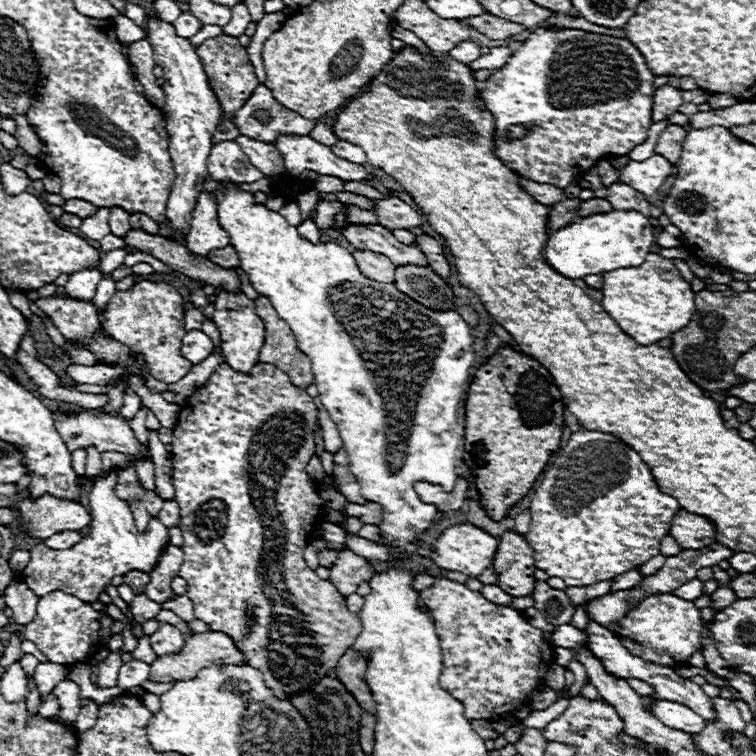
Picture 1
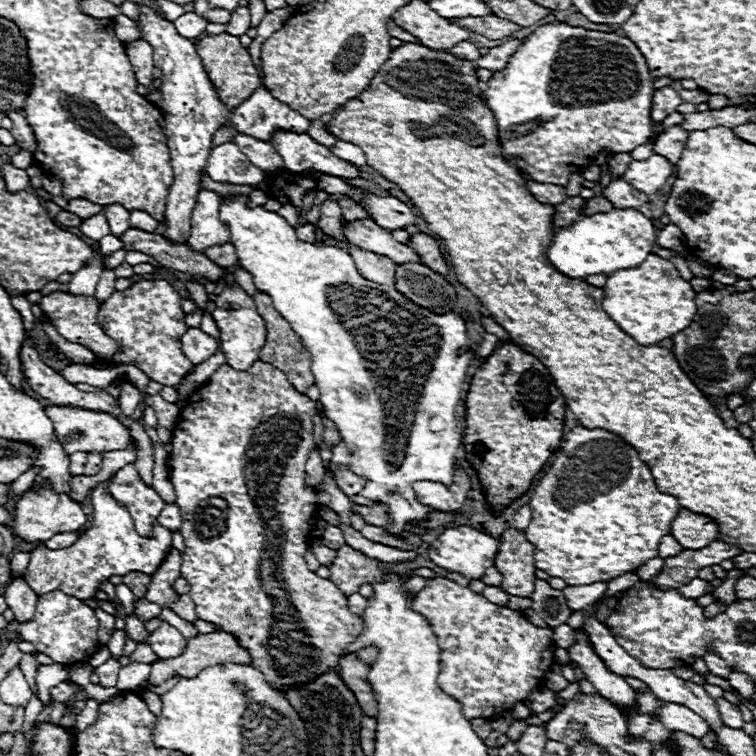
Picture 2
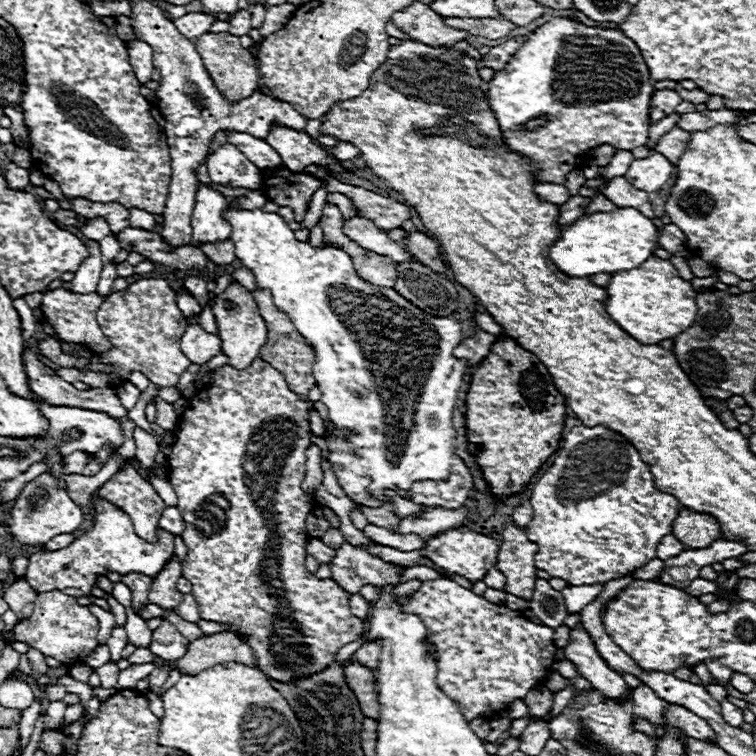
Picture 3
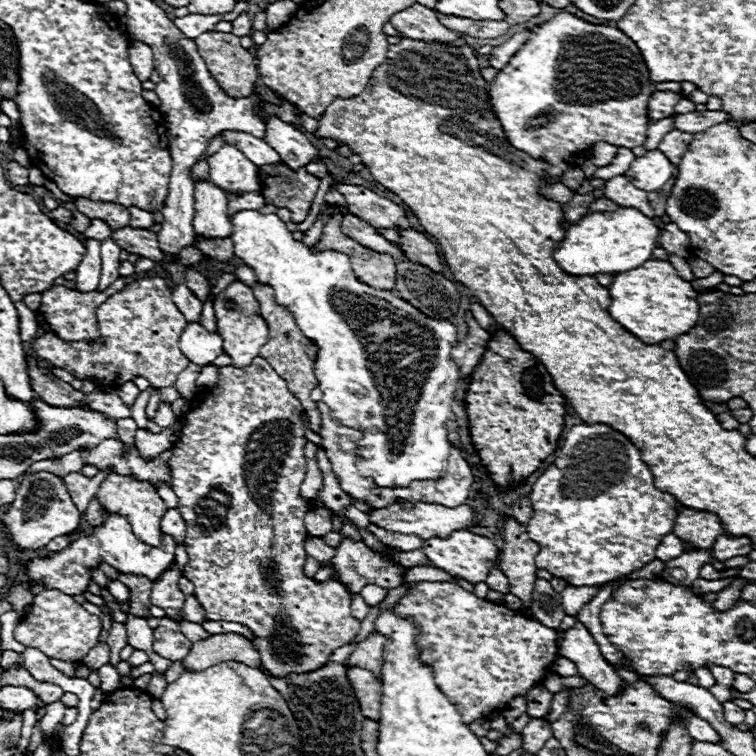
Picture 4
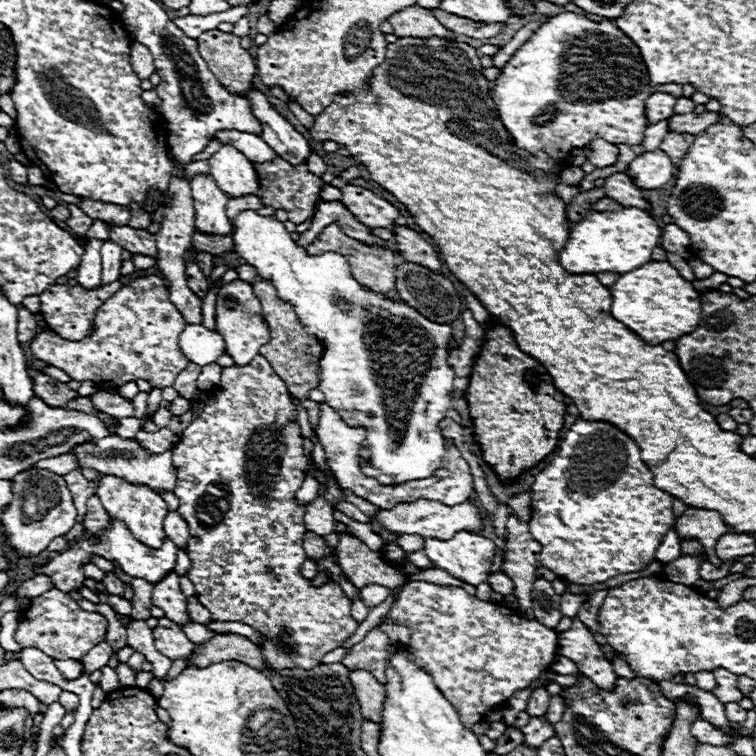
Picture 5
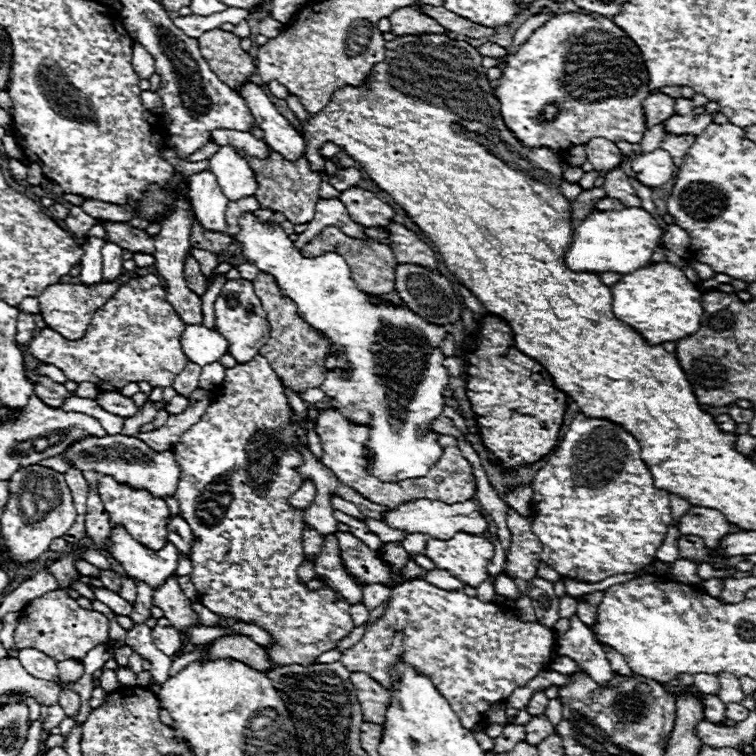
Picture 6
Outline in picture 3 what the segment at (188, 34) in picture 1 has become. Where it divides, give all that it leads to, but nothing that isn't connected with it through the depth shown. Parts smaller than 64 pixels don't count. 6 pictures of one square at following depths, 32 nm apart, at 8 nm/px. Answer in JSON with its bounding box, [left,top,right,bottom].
[174,12,216,40]

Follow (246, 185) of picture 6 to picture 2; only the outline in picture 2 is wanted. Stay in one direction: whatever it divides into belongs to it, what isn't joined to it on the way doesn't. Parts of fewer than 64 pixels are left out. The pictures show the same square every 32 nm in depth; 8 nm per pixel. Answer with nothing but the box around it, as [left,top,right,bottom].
[206,142,264,186]

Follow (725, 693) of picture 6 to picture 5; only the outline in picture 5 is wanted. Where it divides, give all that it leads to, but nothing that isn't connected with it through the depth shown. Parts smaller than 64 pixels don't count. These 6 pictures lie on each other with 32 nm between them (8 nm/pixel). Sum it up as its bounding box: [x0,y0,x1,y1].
[714,674,744,704]

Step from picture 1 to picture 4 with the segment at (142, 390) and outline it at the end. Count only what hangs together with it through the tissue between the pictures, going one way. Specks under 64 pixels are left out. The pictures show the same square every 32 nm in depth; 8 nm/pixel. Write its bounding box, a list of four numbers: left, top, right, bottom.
[154,402,176,428]

